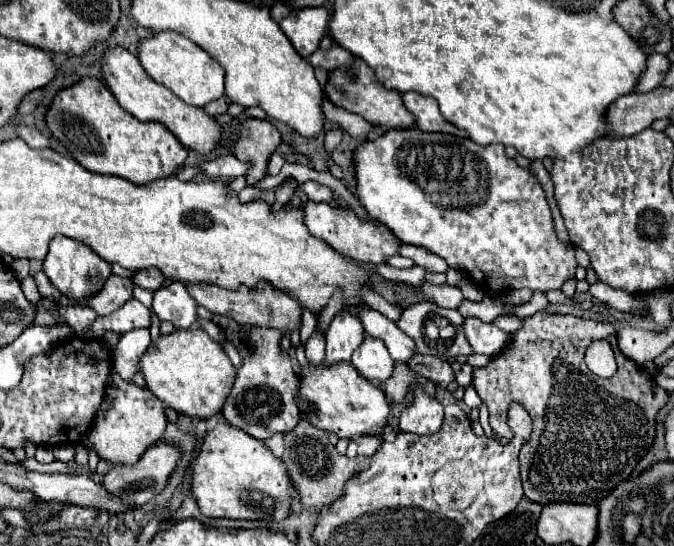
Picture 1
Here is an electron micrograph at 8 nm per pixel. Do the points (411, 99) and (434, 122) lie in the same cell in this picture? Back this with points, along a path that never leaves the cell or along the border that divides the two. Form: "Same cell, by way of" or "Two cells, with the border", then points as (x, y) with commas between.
Same cell, by way of (415, 108), (428, 108)

